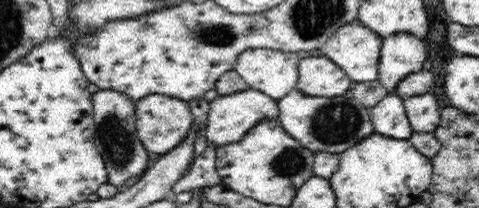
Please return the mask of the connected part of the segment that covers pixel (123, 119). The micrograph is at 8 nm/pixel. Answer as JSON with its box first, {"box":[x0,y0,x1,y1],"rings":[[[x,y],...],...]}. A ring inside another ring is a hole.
{"box":[92,90,149,189],"rings":[[[99,90],[92,95],[92,102],[95,147],[99,150],[105,163],[108,182],[117,189],[124,189],[125,181],[137,175],[142,176],[149,168],[149,152],[137,136],[135,101],[117,91]]]}

